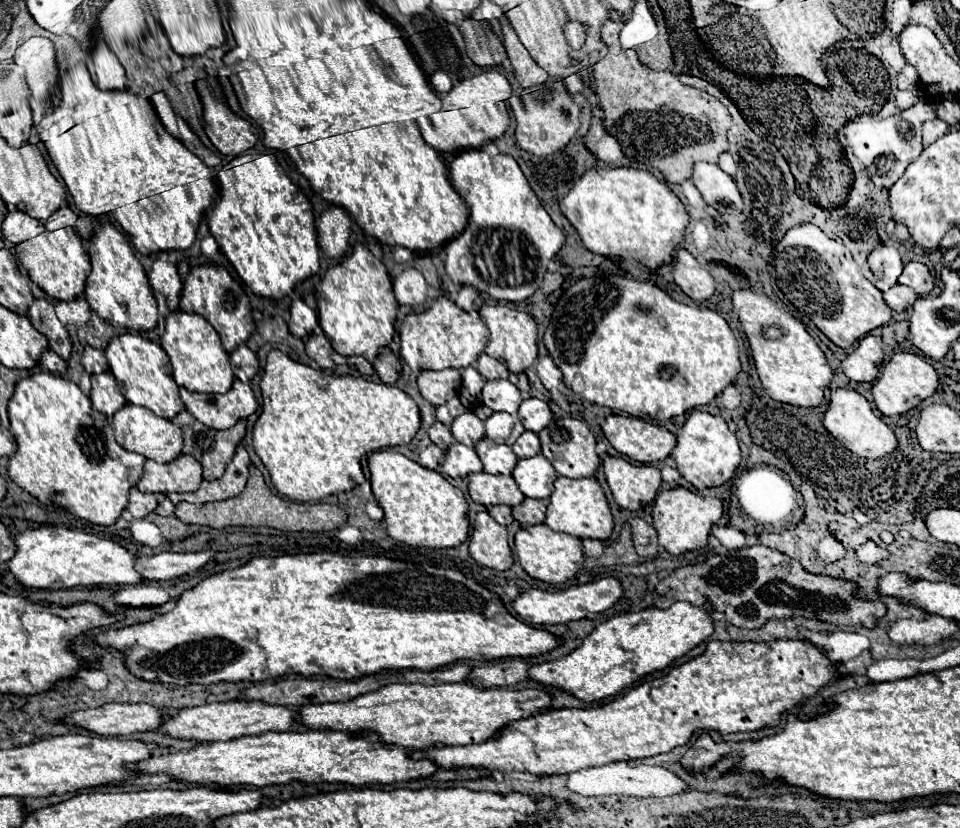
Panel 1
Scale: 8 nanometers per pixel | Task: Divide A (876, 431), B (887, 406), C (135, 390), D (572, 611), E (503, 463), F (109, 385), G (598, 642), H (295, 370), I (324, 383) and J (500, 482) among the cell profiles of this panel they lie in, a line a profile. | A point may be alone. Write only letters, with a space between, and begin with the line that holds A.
A
B
C
D
E
F
G
H I
J

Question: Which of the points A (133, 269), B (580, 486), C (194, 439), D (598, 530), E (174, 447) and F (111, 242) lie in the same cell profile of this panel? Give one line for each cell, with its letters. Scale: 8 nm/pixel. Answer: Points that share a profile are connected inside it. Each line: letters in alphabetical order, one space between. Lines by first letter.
A F
B D
C
E

